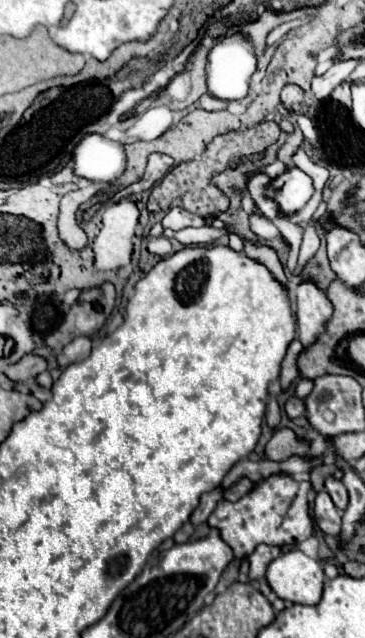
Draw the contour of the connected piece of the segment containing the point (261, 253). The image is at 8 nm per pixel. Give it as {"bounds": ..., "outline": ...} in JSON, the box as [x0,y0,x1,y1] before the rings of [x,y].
{"bounds":[243,241,289,290],"outline":[[[243,241],[244,252],[249,258],[257,260],[259,264],[265,264],[265,268],[269,268],[269,272],[273,272],[273,276],[277,276],[277,282],[283,284],[289,290],[287,284],[287,276],[283,272],[283,264],[279,262],[277,254],[271,248],[265,248],[265,245],[256,245],[251,241]]]}

